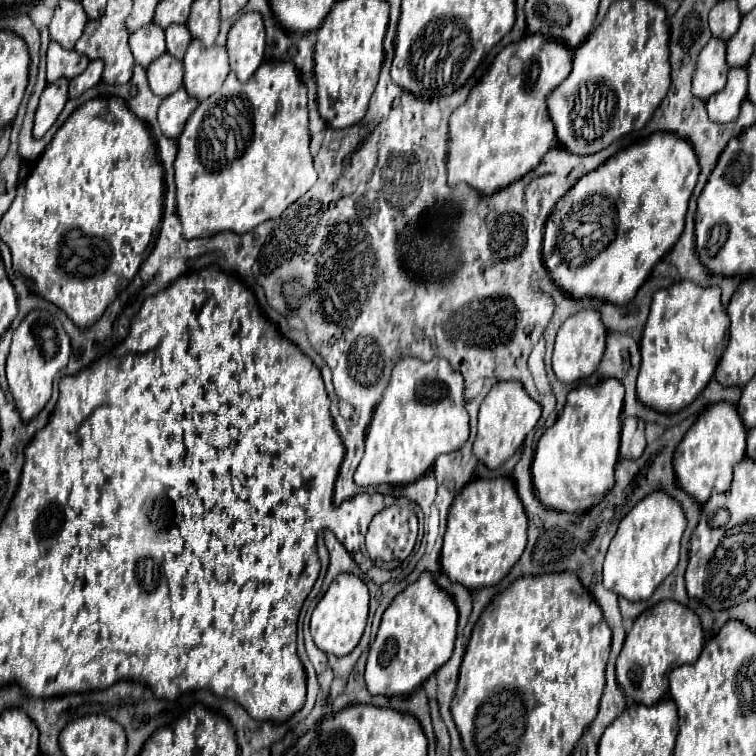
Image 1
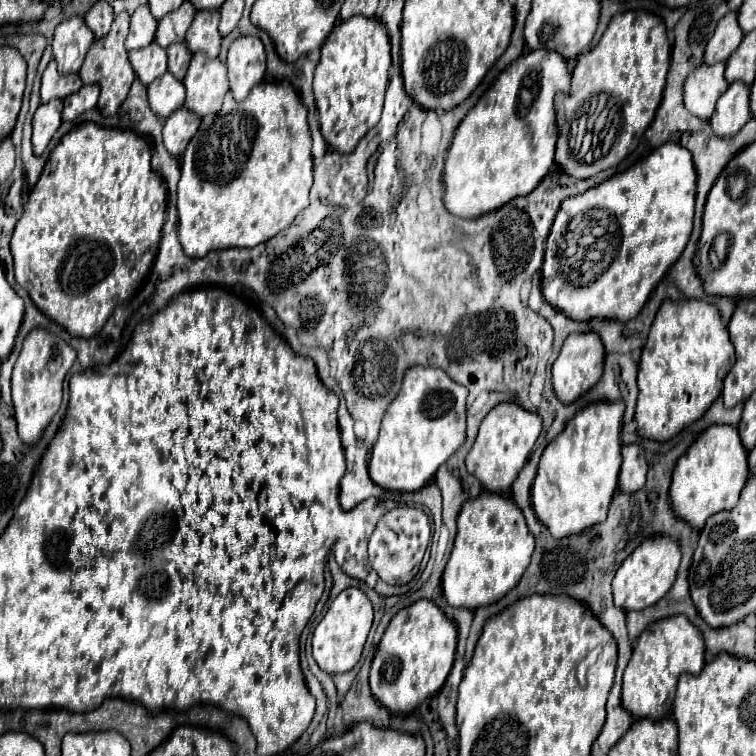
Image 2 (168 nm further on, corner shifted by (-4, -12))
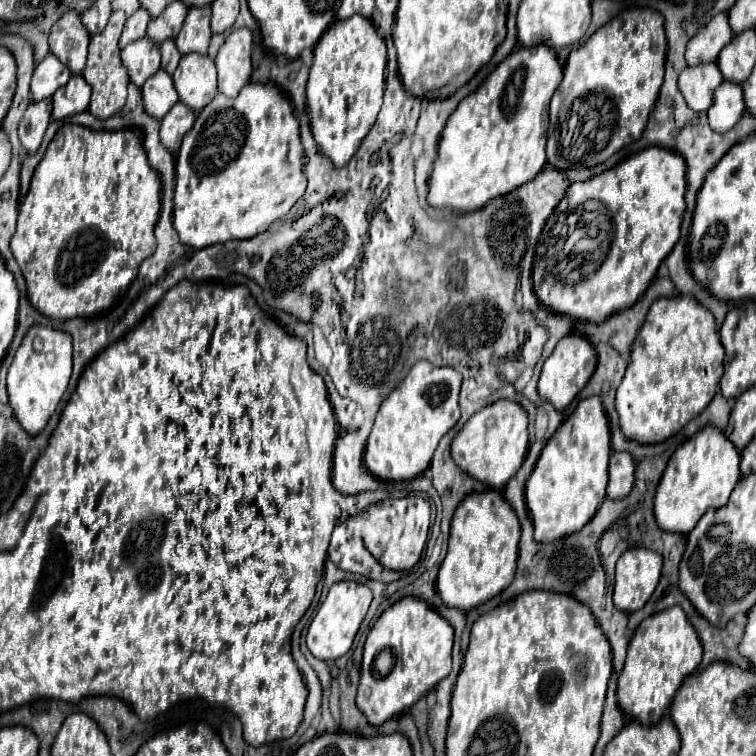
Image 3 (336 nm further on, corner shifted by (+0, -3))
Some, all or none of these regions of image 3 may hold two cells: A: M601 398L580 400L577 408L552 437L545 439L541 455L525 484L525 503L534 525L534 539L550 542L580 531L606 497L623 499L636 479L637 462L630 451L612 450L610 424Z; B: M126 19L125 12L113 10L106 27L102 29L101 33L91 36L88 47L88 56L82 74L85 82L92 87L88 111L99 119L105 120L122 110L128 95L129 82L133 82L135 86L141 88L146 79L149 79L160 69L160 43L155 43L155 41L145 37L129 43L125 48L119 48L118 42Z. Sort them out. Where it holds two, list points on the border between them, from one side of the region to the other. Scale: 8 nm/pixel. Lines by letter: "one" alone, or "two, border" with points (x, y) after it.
A: two, border (612, 450), (607, 463), (607, 484), (605, 490), (607, 496)
B: two, border (122, 48), (120, 50), (120, 57), (130, 81)

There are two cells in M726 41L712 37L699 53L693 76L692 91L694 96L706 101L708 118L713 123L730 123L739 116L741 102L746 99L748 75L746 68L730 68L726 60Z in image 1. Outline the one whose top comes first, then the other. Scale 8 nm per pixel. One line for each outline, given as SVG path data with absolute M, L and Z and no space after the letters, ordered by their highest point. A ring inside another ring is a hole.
M712 37L699 53L692 91L694 96L703 101L725 88L730 69L726 60L726 47L726 41Z
M730 68L725 88L706 98L706 111L713 123L730 123L739 116L741 102L746 99L748 75L746 68Z

